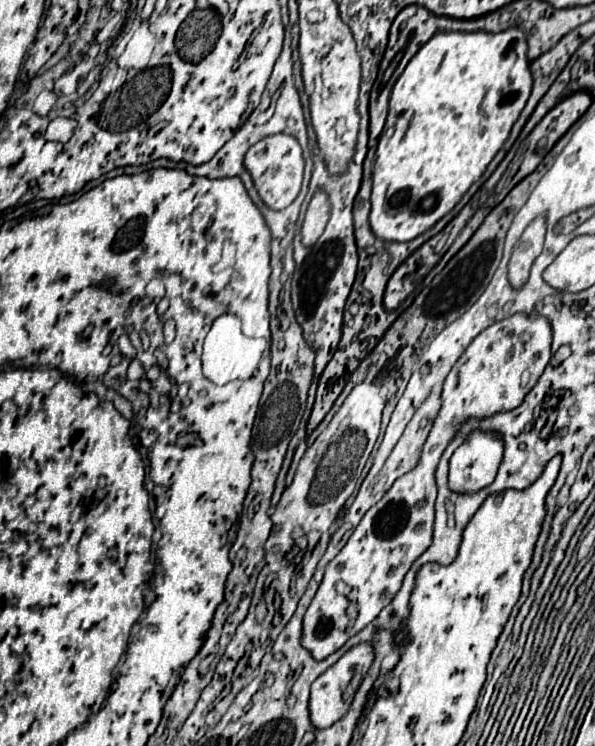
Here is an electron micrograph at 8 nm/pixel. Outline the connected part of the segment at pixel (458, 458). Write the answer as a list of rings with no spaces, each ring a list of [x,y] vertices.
[[[474,430],[450,458],[450,490],[466,494],[488,486],[498,472],[502,452],[504,444],[498,432]]]

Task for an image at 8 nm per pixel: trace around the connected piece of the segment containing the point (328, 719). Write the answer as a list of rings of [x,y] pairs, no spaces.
[[[364,642],[354,646],[352,650],[348,650],[334,666],[330,666],[322,676],[318,676],[310,688],[310,720],[314,728],[328,728],[334,722],[338,722],[350,708],[356,684],[350,688],[350,682],[358,678],[358,674],[364,678],[364,674],[368,672],[370,664],[374,660],[374,652],[372,652],[372,644]]]

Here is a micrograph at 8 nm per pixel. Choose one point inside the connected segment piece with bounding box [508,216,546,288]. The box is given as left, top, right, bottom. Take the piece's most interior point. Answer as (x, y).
(530, 245)

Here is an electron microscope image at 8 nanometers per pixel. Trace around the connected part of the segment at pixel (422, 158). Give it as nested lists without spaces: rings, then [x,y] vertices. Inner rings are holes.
[[[510,28],[498,34],[436,32],[408,62],[406,70],[394,84],[390,96],[390,108],[394,110],[388,112],[374,162],[370,228],[380,240],[408,242],[424,234],[446,216],[484,174],[490,160],[504,146],[530,96],[532,74],[526,48],[526,36],[520,28]]]

